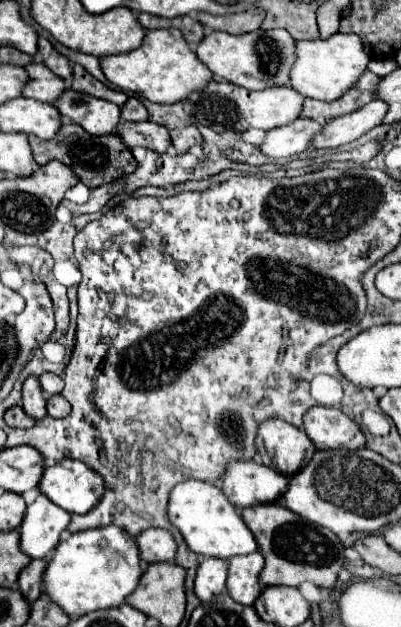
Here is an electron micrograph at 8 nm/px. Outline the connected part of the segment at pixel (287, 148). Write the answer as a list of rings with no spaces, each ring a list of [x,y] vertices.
[[[297,118],[291,124],[273,128],[265,134],[259,150],[269,158],[293,158],[311,146],[311,138],[323,124],[307,118]]]

